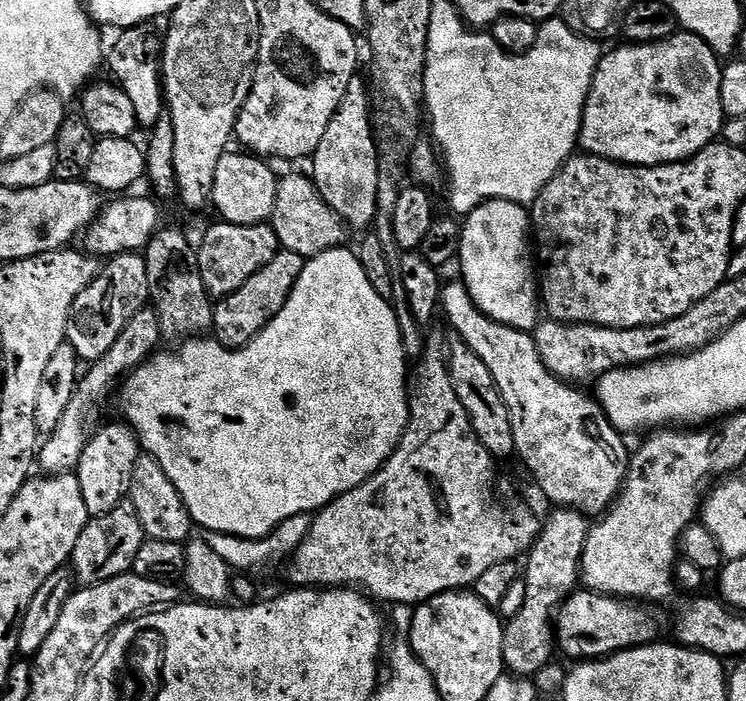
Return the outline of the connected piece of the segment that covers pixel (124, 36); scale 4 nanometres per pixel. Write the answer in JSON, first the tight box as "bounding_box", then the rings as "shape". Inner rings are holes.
{"bounding_box":[106,27,166,130],"shape":[[[151,27],[125,28],[106,52],[106,68],[112,71],[111,79],[130,98],[134,106],[134,118],[141,129],[151,130],[166,112],[164,85],[161,77],[161,37],[151,32]]]}

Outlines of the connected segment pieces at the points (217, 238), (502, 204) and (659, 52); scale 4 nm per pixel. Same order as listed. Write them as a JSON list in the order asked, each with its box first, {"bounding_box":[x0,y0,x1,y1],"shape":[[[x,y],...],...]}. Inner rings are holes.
[{"bounding_box":[198,222,281,298],"shape":[[[216,222],[216,225],[198,240],[198,255],[200,257],[200,269],[202,270],[202,282],[206,286],[209,296],[223,298],[234,294],[246,278],[258,274],[274,254],[281,251],[278,238],[274,234],[271,223],[255,224],[225,224]]]},{"bounding_box":[458,200,542,332],"shape":[[[488,200],[485,204],[479,204],[471,214],[463,217],[462,227],[460,229],[460,255],[458,257],[458,265],[460,264],[461,273],[459,272],[459,275],[463,279],[466,290],[470,290],[470,298],[474,298],[474,306],[478,306],[478,310],[482,310],[482,314],[494,318],[494,322],[502,322],[514,330],[522,330],[523,332],[532,332],[542,320],[542,301],[538,287],[538,272],[534,267],[534,244],[530,239],[532,235],[532,218],[529,209],[523,204],[515,204],[509,200]]]},{"bounding_box":[579,30,726,168],"shape":[[[683,30],[677,31],[676,35],[668,36],[653,44],[623,45],[625,48],[616,48],[613,52],[604,52],[600,57],[600,65],[596,67],[596,73],[590,86],[590,94],[584,103],[584,113],[580,123],[579,147],[589,156],[600,156],[604,160],[613,160],[616,164],[631,164],[642,168],[655,168],[658,164],[679,164],[689,160],[691,156],[700,153],[707,144],[713,143],[721,135],[726,123],[726,117],[722,110],[722,90],[720,89],[720,70],[722,67],[721,57],[700,36]]]}]

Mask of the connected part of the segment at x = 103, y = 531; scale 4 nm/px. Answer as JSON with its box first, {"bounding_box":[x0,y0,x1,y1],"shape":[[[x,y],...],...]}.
{"bounding_box":[71,506,145,586],"shape":[[[121,506],[110,510],[110,514],[93,516],[89,519],[86,530],[82,530],[78,546],[74,546],[72,551],[71,571],[75,579],[84,586],[129,575],[134,558],[138,558],[138,550],[142,550],[145,539],[142,522],[138,522],[138,514],[131,506]]]}

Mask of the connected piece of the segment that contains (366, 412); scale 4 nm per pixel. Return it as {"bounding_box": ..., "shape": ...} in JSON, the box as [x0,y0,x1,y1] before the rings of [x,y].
{"bounding_box":[118,246,410,540],"shape":[[[341,246],[331,248],[322,254],[311,257],[305,263],[302,274],[298,278],[298,282],[294,286],[294,290],[290,294],[290,298],[286,302],[286,306],[282,306],[282,310],[273,320],[260,332],[250,343],[244,348],[223,348],[214,338],[189,338],[179,345],[180,348],[176,352],[176,356],[172,352],[157,351],[152,356],[136,368],[133,372],[129,372],[124,377],[118,388],[118,397],[120,396],[120,412],[123,423],[127,424],[136,434],[136,439],[140,441],[141,449],[147,455],[153,456],[162,466],[162,470],[166,470],[166,478],[170,478],[170,482],[174,482],[174,486],[178,490],[178,494],[182,498],[182,502],[186,506],[186,510],[192,516],[193,525],[204,527],[205,533],[224,532],[228,536],[237,536],[238,538],[246,538],[247,540],[261,540],[262,537],[268,536],[282,522],[286,522],[295,516],[306,516],[315,514],[321,508],[325,508],[332,500],[337,500],[342,494],[346,494],[350,490],[354,490],[358,486],[362,486],[372,477],[376,471],[386,463],[396,452],[397,446],[400,444],[404,432],[408,428],[408,401],[410,399],[410,360],[402,346],[402,334],[400,327],[396,321],[396,309],[389,301],[384,300],[378,294],[378,290],[374,290],[374,286],[370,286],[370,278],[366,278],[366,270],[362,270],[362,262],[358,262],[355,251],[351,247]]]}

